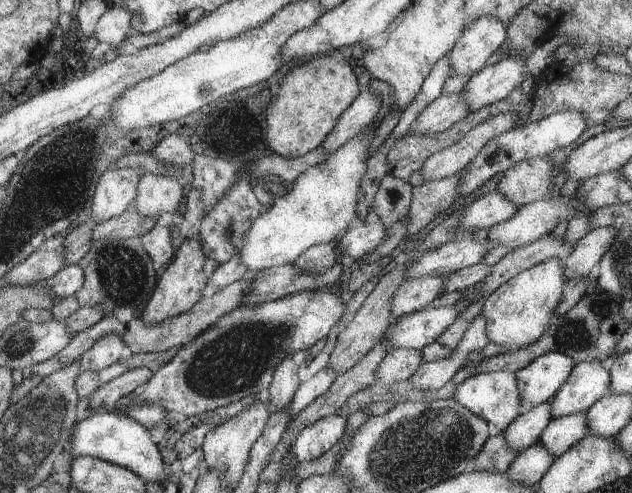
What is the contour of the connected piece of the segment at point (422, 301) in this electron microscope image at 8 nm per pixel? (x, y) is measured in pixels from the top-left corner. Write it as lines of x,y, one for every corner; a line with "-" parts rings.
446,276
408,278
399,286
392,302
392,316
399,318
428,307
444,293

